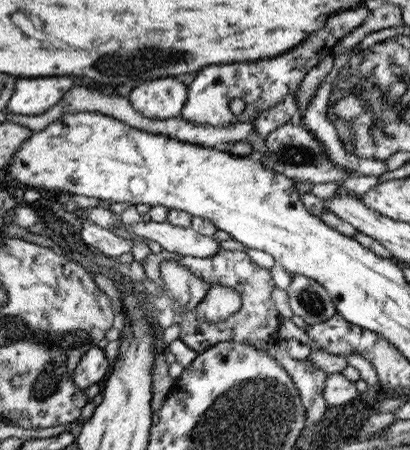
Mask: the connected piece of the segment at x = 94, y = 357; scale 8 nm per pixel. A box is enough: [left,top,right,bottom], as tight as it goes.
[72,346,112,390]

